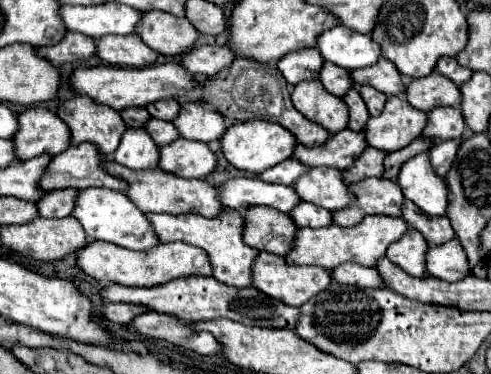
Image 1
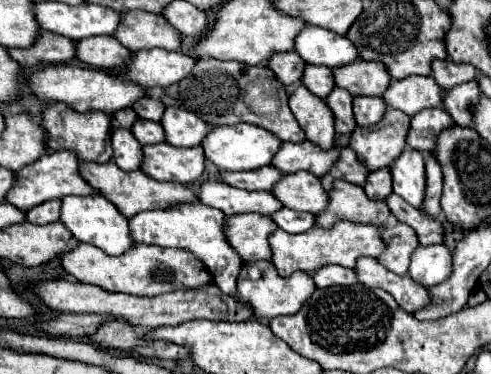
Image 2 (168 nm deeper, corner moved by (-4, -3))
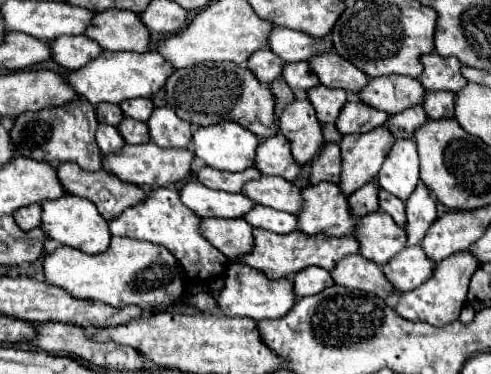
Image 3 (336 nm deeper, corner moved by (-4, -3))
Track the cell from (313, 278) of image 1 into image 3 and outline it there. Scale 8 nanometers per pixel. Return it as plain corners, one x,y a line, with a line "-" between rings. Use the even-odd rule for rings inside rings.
229,264
225,272
225,288
221,290
217,302
225,316
247,316
259,322
263,318
285,316
293,308
293,302
297,302
297,296
289,278
269,280
267,276
261,276
261,272
257,272
255,268
245,268
245,264

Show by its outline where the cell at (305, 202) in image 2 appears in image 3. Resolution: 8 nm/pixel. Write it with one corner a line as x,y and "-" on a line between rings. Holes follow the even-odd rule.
261,176
259,180
251,180
243,186
243,194
255,200
261,206
269,206
275,210
297,214
303,208
301,188
279,176

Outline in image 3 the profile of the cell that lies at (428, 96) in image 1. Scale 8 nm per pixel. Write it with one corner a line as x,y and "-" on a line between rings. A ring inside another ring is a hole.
391,74
391,76
371,78
369,84
359,92
359,96
365,104
383,110
389,116
395,116
397,112
403,112
413,104
421,104
425,92
427,90
419,84
417,78

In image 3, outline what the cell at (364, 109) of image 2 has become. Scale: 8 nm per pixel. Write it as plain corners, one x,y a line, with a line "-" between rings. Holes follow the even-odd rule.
361,100
347,102
341,110
341,116
337,120
337,130
341,134
353,134
353,132
369,132
381,124
387,122
387,114
381,110
373,110
369,104
363,104

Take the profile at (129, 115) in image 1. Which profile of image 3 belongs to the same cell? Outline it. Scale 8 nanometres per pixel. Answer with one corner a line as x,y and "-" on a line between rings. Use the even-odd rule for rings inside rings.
103,102
97,106
97,118
101,124
109,124
109,126
117,126
123,120
123,112
117,104
109,104

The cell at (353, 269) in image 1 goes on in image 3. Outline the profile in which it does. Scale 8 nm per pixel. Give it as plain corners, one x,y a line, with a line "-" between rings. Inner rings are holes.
305,268
295,274
295,294
297,298
319,294
321,290
333,286
333,276
329,276
329,270
325,268

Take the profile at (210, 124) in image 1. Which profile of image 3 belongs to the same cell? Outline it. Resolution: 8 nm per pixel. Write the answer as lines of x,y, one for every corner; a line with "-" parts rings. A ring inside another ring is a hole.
155,108
147,120
151,140
161,148
187,148
191,144
191,124
181,120
173,108

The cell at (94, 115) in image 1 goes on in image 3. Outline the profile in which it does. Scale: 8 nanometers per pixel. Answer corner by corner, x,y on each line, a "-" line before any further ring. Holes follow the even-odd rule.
79,98
67,106
19,114
15,120
15,126
11,128
11,140
17,148
17,154
21,156
43,160
49,164
77,162
81,168
95,172
95,170
101,170
103,166
101,150
95,144
97,126
99,122
95,116
95,108
85,98

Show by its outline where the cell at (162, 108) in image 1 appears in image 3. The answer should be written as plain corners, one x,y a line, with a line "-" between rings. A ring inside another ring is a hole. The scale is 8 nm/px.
131,98
131,100
123,100
119,106
121,106
125,116
141,120
141,122
147,122
151,112
153,112
153,108
155,108
151,98

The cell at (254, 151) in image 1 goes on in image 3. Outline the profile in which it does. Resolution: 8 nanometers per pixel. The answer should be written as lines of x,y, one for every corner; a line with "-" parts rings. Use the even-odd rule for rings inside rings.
221,122
193,132
191,150
207,166
217,170
241,172
253,166
261,140
235,122

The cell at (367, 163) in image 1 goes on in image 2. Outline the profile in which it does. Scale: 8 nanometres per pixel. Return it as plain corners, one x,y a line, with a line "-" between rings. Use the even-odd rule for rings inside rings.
343,148
337,162
333,164
333,168
325,176
321,176
319,180
325,190
333,184
333,180
339,180
339,178
347,180
351,184
363,186
367,180
367,174
369,174
367,168
363,168
363,164
355,158
355,152
351,148

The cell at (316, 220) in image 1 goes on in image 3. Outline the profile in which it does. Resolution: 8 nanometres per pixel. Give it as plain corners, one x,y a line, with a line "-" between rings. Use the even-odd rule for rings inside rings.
255,206
251,212
245,214
245,220
249,224
253,224
255,228
263,228
263,230
277,232
277,234
289,234
289,232
297,230
297,216
295,214
265,208
265,206

